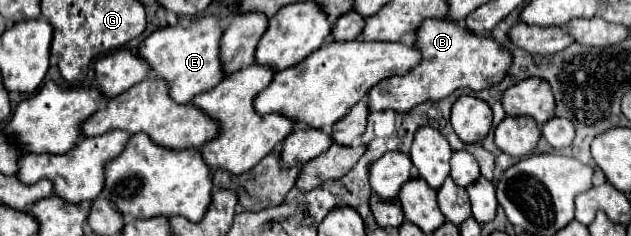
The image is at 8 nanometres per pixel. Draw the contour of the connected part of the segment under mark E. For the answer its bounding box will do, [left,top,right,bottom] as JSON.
[139,16,225,104]

